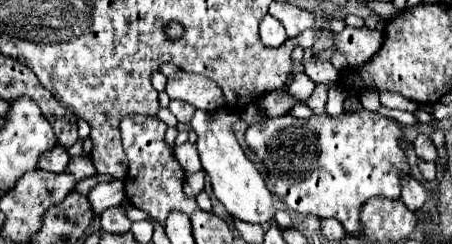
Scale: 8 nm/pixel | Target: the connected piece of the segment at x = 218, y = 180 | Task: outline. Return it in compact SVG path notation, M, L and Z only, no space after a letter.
M197 111L191 119L191 127L199 135L197 149L199 149L201 165L207 171L207 175L211 177L215 197L225 205L225 209L231 217L247 221L247 223L263 225L263 223L271 221L275 215L273 195L267 189L261 173L247 159L247 155L243 153L241 145L237 143L235 135L233 135L231 127L237 119L239 119L239 115L231 113L231 111L217 111L213 115L213 119L209 119L207 111Z

